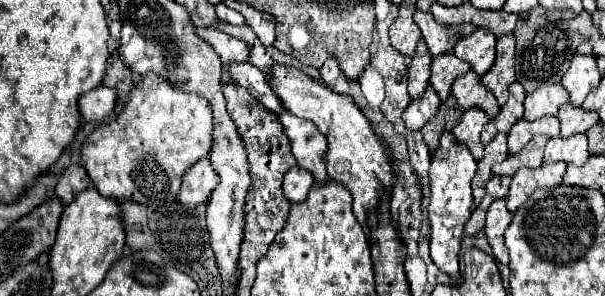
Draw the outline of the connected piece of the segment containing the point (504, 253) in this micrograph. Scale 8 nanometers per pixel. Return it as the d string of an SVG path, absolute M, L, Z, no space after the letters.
M498 199L490 205L488 213L486 213L486 239L494 251L494 257L502 263L502 265L508 265L508 249L504 245L504 231L506 227L510 225L510 219L512 219L512 213L506 209L506 201L504 199Z

